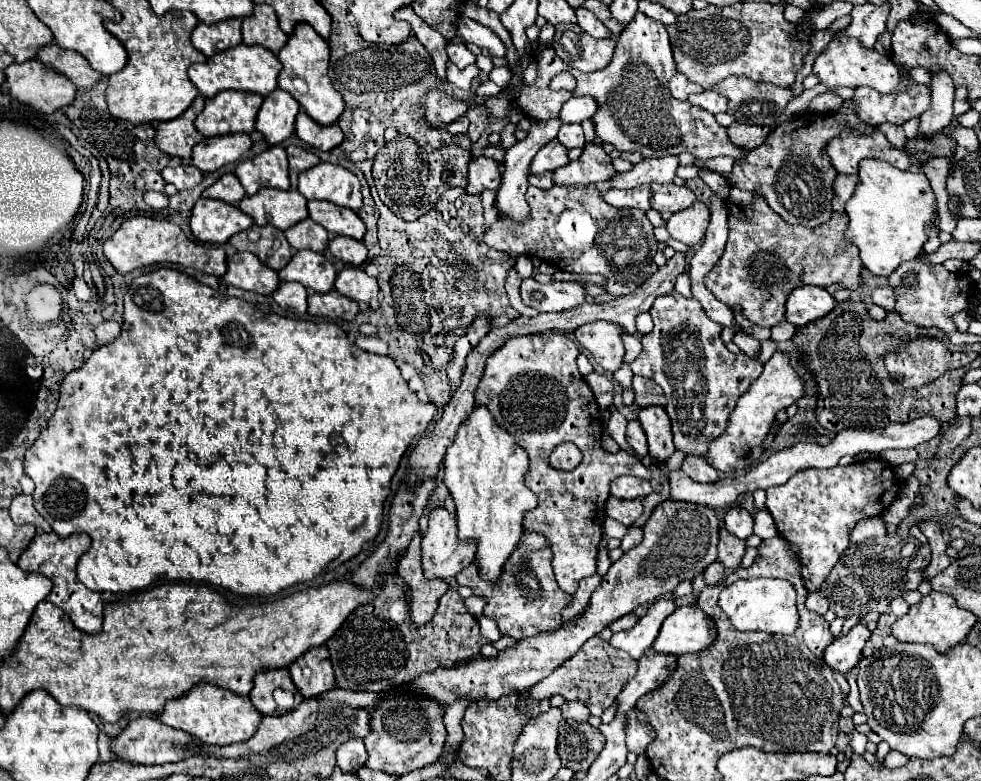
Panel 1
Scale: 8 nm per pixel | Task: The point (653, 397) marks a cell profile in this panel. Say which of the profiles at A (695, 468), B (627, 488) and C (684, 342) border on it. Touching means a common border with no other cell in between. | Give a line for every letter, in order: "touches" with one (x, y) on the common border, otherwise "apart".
A: apart
B: apart
C: touches (656, 383)

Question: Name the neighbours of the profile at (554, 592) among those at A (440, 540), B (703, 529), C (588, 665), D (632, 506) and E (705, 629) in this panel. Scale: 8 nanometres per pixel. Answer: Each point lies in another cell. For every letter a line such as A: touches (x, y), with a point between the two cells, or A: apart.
A: touches (463, 567)
B: touches (541, 633)
C: apart
D: apart
E: apart

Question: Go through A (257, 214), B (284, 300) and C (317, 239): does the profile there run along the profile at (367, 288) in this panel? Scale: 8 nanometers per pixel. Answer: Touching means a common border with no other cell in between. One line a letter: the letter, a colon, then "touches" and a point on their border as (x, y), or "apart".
A: apart
B: apart
C: apart

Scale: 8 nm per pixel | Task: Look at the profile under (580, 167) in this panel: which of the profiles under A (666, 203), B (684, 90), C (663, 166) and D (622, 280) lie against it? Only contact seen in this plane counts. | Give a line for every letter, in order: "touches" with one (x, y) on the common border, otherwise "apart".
A: apart
B: apart
C: touches (604, 180)
D: touches (574, 184)

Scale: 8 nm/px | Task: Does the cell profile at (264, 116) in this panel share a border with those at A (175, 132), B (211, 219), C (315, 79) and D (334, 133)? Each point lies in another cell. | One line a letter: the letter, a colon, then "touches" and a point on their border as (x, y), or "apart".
A: apart
B: apart
C: touches (291, 95)
D: touches (294, 121)

